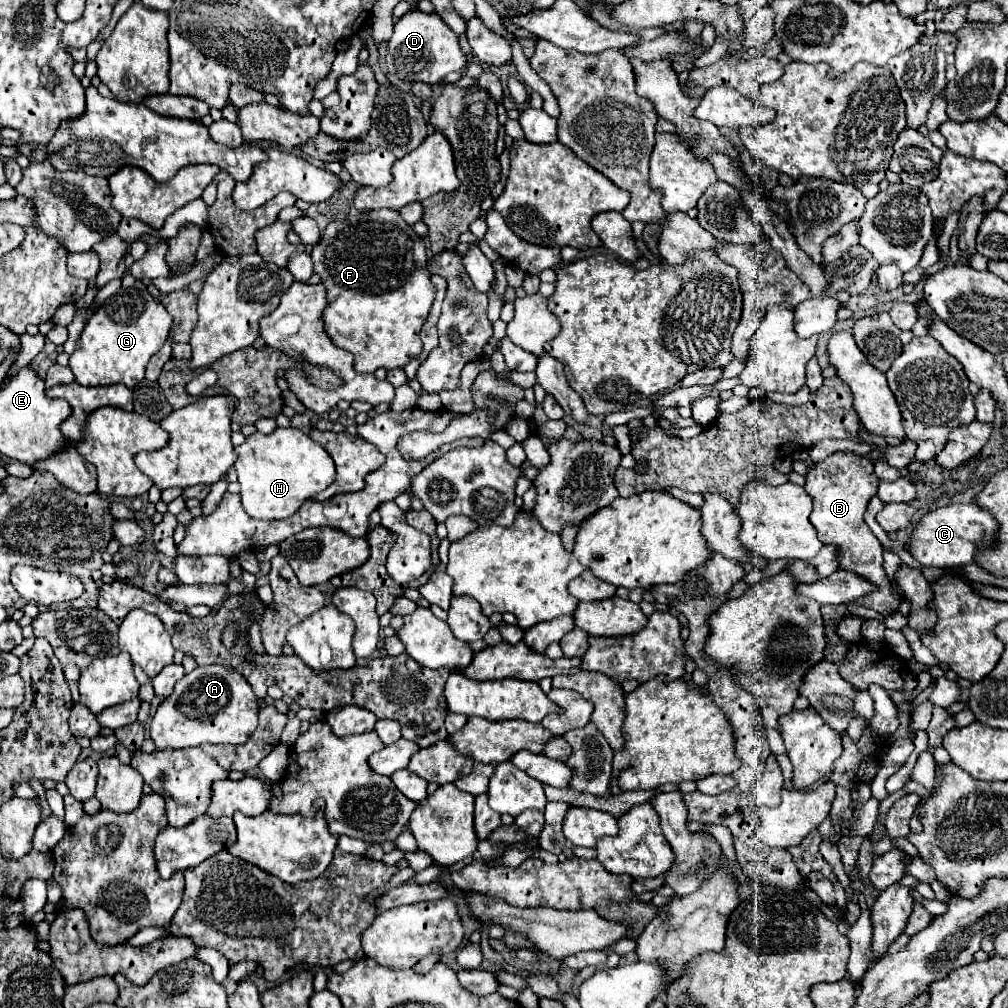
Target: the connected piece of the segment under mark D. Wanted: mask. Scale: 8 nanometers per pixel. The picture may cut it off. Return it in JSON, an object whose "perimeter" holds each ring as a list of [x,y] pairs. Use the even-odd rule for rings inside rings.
{"perimeter":[[[410,11],[394,23],[394,33],[388,41],[386,51],[388,71],[406,81],[422,81],[428,85],[442,83],[442,79],[466,65],[466,57],[458,45],[456,33],[436,15]]]}

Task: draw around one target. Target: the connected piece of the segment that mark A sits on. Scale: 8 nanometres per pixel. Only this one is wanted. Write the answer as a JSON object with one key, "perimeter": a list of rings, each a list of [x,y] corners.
{"perimeter":[[[208,665],[186,673],[174,687],[172,697],[156,709],[150,725],[150,737],[158,749],[184,749],[202,743],[242,745],[258,727],[258,697],[252,695],[248,681],[232,667]]]}

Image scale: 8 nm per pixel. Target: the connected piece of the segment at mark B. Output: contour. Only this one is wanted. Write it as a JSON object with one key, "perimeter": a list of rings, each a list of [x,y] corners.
{"perimeter":[[[848,451],[832,453],[830,457],[808,465],[804,487],[806,487],[808,495],[812,495],[812,499],[814,499],[814,511],[810,515],[810,521],[816,527],[820,541],[838,545],[840,567],[852,569],[854,573],[868,579],[870,583],[876,583],[880,587],[880,593],[884,593],[884,595],[870,595],[870,597],[862,599],[860,603],[870,605],[872,609],[880,611],[882,615],[890,615],[898,607],[900,601],[896,597],[892,597],[890,581],[882,569],[882,545],[862,519],[862,515],[868,507],[868,501],[878,491],[878,479],[874,475],[872,461],[864,455],[856,455],[856,453],[848,453]]]}

